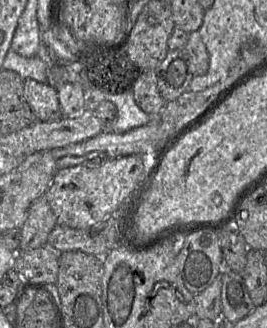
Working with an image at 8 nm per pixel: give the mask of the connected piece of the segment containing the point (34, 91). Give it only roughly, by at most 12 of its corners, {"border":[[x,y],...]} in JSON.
{"border":[[24,79],[24,95],[37,121],[63,118],[57,89]]}

